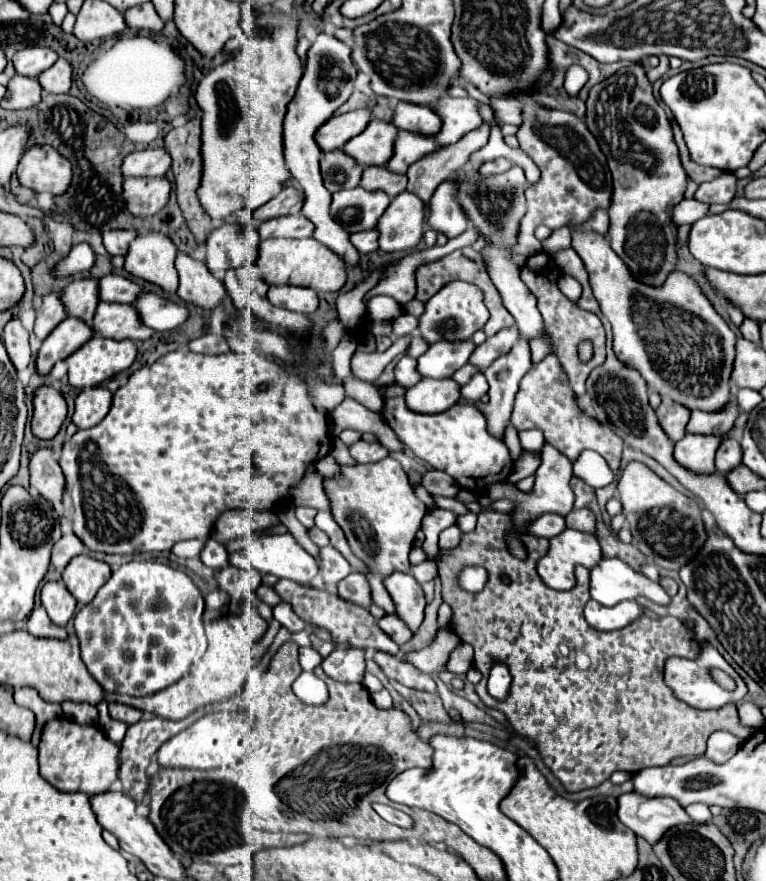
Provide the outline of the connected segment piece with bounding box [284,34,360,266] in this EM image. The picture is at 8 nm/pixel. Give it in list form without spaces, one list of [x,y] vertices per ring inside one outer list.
[[[318,34],[314,44],[308,50],[308,60],[304,68],[304,76],[300,80],[300,86],[296,90],[296,96],[292,98],[286,118],[284,118],[284,156],[286,156],[286,168],[290,170],[292,178],[298,182],[298,186],[304,192],[304,206],[302,214],[316,226],[312,238],[322,242],[326,248],[330,248],[334,254],[338,254],[346,266],[358,266],[360,256],[356,248],[350,244],[350,234],[342,230],[340,224],[336,224],[330,214],[330,192],[322,186],[322,176],[320,176],[320,156],[322,150],[318,148],[314,134],[318,126],[322,126],[334,110],[348,100],[352,94],[352,84],[356,78],[358,68],[350,60],[350,48],[336,40],[334,36],[328,34]]]

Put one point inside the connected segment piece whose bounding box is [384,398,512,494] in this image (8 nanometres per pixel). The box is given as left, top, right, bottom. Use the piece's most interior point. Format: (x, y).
(456, 442)

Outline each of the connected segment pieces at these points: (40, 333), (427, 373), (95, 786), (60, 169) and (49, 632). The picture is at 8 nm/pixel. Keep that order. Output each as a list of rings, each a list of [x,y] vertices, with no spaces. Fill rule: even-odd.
[[[56,292],[42,298],[42,306],[36,312],[36,322],[34,322],[34,330],[32,330],[34,340],[42,342],[66,318],[64,306],[58,300],[60,300],[60,294],[56,294]]]
[[[470,340],[430,344],[428,350],[418,358],[416,370],[424,378],[450,378],[458,368],[468,362],[472,350],[474,344]]]
[[[68,718],[50,720],[38,744],[40,774],[54,788],[62,792],[84,792],[88,796],[106,792],[118,778],[120,746],[114,744],[100,728],[92,724],[78,724]]]
[[[32,144],[24,148],[18,164],[18,180],[34,192],[64,194],[72,180],[72,164],[52,146]]]
[[[40,606],[40,608],[34,608],[30,618],[28,618],[28,632],[38,636],[38,638],[58,638],[58,640],[64,640],[68,634],[66,634],[66,628],[50,622],[46,610]]]

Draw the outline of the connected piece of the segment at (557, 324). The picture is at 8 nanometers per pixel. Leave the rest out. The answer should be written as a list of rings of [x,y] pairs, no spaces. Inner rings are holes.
[[[538,252],[534,256],[528,258],[528,262],[522,266],[522,276],[524,276],[524,284],[530,288],[530,292],[538,298],[538,310],[544,318],[544,326],[546,332],[552,336],[554,344],[546,344],[544,340],[536,339],[529,342],[531,349],[532,363],[540,362],[547,354],[549,354],[549,346],[552,353],[558,356],[562,370],[568,374],[570,380],[570,388],[576,392],[576,396],[584,396],[584,382],[590,376],[590,372],[600,366],[606,358],[606,333],[600,318],[596,314],[590,314],[589,311],[580,310],[574,302],[570,302],[560,290],[558,290],[558,278],[560,278],[560,268],[556,266],[554,258],[548,252]],[[580,340],[592,340],[594,344],[594,358],[586,364],[582,364],[578,360],[576,354],[576,346]]]

